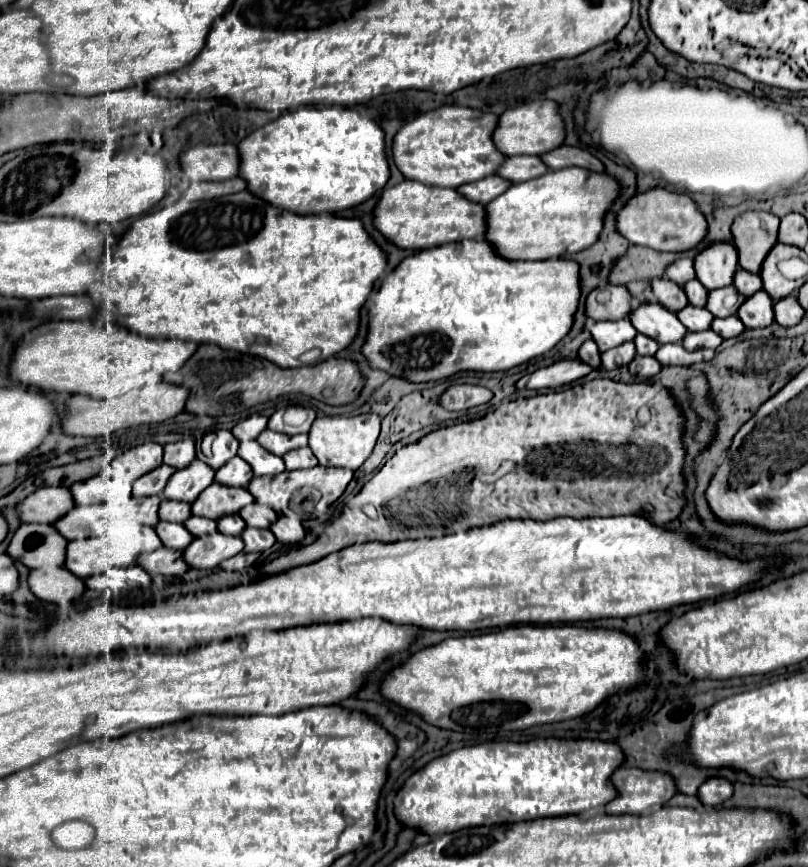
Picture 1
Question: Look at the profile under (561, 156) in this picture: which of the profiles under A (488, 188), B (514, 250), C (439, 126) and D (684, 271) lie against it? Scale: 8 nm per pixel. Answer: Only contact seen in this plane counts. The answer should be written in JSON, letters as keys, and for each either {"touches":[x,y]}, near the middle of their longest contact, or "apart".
{"A":"apart","B":{"touches":[577,166]},"C":"apart","D":"apart"}

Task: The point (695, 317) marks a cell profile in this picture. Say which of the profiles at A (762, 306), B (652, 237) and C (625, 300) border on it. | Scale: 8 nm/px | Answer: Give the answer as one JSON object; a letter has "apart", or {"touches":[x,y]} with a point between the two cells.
{"A":"apart","B":"apart","C":"apart"}

